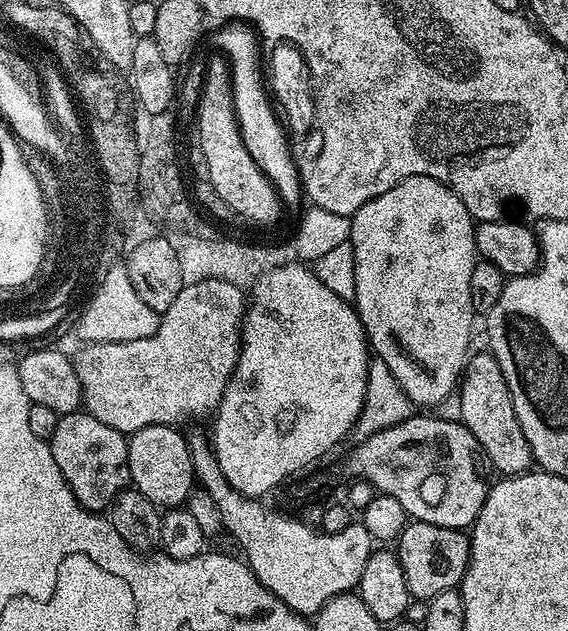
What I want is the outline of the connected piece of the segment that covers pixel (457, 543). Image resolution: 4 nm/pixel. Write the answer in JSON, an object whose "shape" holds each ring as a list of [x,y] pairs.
{"shape":[[[422,520],[406,523],[395,541],[399,566],[407,578],[407,590],[414,600],[428,602],[443,590],[457,588],[469,565],[469,538],[462,529],[435,526]]]}

